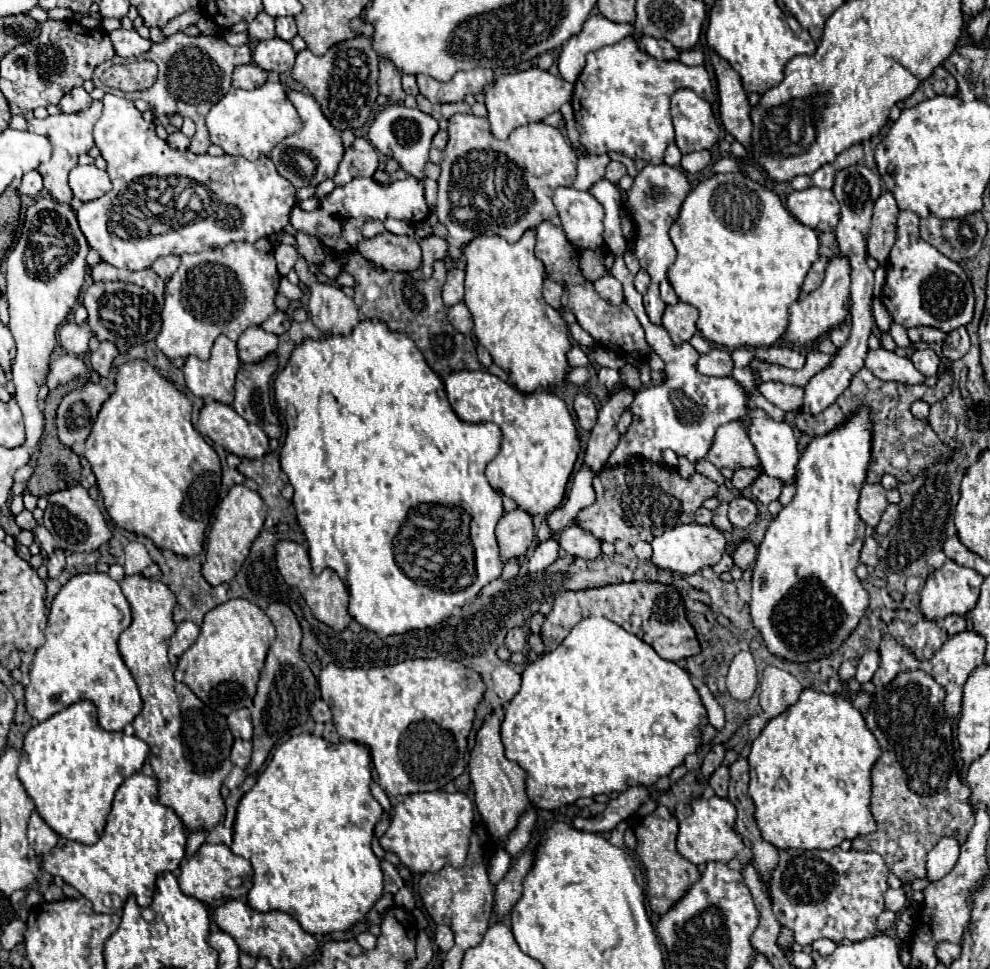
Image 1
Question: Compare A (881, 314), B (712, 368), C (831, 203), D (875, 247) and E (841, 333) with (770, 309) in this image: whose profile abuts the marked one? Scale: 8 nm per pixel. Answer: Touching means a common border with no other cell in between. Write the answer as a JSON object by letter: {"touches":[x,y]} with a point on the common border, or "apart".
{"A":"apart","B":{"touches":[722,347]},"C":{"touches":[795,218]},"D":"apart","E":"apart"}

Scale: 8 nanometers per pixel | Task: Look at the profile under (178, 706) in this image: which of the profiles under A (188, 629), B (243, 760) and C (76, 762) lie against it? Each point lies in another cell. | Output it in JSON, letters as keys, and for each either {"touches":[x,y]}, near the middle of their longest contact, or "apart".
{"A":{"touches":[168,646]},"B":{"touches":[230,753]},"C":{"touches":[145,743]}}

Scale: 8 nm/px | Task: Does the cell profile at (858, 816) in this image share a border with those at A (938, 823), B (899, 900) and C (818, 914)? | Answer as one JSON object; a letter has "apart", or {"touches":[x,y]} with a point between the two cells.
{"A":{"touches":[870,779]},"B":"apart","C":{"touches":[809,849]}}

